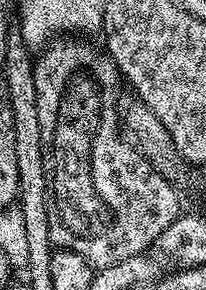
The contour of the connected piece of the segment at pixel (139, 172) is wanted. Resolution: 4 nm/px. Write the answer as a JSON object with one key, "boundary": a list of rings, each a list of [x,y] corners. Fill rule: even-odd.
{"boundary":[[[57,37],[40,52],[37,64],[33,67],[33,91],[37,94],[37,123],[41,126],[41,163],[45,166],[44,182],[47,184],[47,202],[45,219],[49,225],[49,235],[57,242],[58,248],[79,253],[94,269],[115,265],[127,257],[144,255],[156,244],[159,233],[171,225],[183,214],[181,199],[177,196],[174,184],[164,179],[148,161],[141,158],[140,151],[128,138],[123,137],[123,128],[119,122],[119,96],[123,91],[123,76],[113,60],[100,46],[92,47],[85,37]],[[85,83],[97,83],[97,89],[103,89],[105,83],[111,85],[111,105],[107,105],[107,133],[109,133],[109,153],[107,169],[95,169],[95,137],[91,137],[89,147],[89,171],[103,171],[107,197],[101,197],[99,203],[107,205],[107,223],[97,233],[79,233],[71,235],[71,227],[59,217],[61,209],[57,203],[57,163],[61,151],[55,137],[55,111],[59,105],[59,95],[79,95],[85,91]]]}

